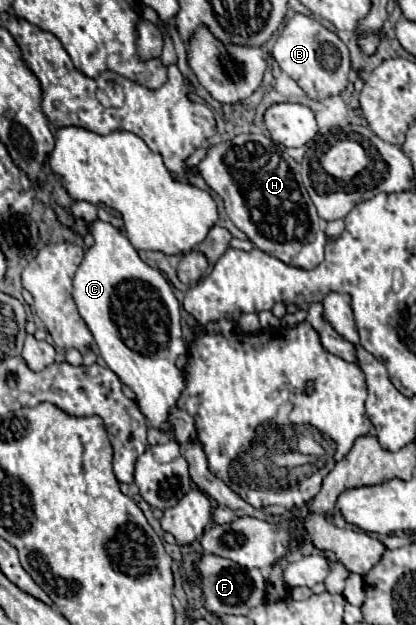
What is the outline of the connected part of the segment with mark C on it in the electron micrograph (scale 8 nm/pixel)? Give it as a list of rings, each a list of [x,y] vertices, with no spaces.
[[[96,220],[92,224],[92,236],[94,246],[86,250],[74,276],[72,298],[78,314],[90,328],[108,368],[122,384],[134,390],[142,414],[154,428],[168,430],[166,418],[170,408],[176,406],[178,392],[182,392],[182,372],[174,362],[180,354],[186,354],[186,340],[180,328],[180,304],[162,272],[144,264],[120,230]]]

